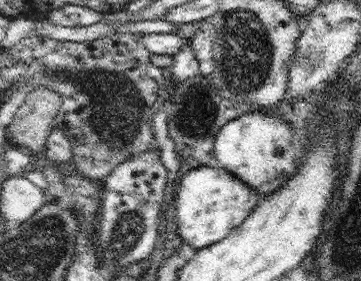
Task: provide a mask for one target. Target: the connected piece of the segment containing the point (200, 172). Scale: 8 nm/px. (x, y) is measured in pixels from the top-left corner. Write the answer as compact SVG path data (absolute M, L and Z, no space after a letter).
M221 167L193 169L178 182L175 198L177 234L196 251L226 239L235 227L248 218L261 200L244 182Z

